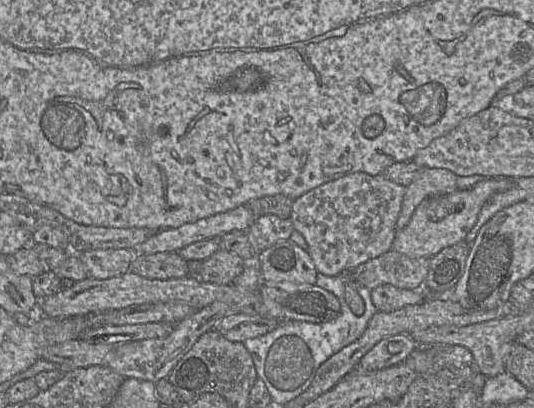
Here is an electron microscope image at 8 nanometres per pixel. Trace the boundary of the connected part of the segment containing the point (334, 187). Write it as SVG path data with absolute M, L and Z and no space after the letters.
M355 172L321 184L293 200L292 220L294 229L302 234L317 272L339 276L343 270L353 270L358 265L389 251L396 234L405 187L383 177Z

